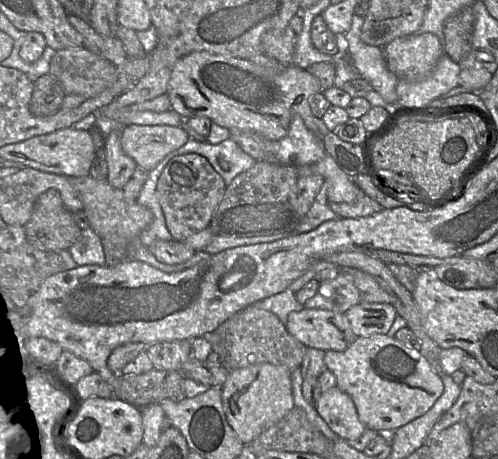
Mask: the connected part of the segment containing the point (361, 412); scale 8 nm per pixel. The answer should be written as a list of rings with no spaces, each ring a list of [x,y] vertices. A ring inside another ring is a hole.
[[[387,334],[357,337],[344,351],[325,351],[324,362],[327,369],[336,377],[336,387],[352,398],[359,420],[367,429],[378,433],[390,434],[423,416],[433,407],[444,391],[442,376],[432,369],[427,359],[418,350]]]

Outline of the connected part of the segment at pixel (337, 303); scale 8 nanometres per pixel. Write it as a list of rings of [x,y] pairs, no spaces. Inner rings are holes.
[[[341,270],[335,279],[319,282],[316,294],[303,307],[345,313],[358,303],[359,292],[352,275]]]

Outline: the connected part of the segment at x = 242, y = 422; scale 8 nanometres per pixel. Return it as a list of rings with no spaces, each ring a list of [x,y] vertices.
[[[270,363],[231,369],[221,387],[222,404],[227,422],[242,443],[252,442],[295,407],[291,376],[292,370],[289,368]]]

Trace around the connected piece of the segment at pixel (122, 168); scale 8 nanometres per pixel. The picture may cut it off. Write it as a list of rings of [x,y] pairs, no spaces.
[[[120,128],[112,130],[105,139],[107,178],[106,181],[116,189],[122,189],[133,175],[137,165],[121,147]]]

